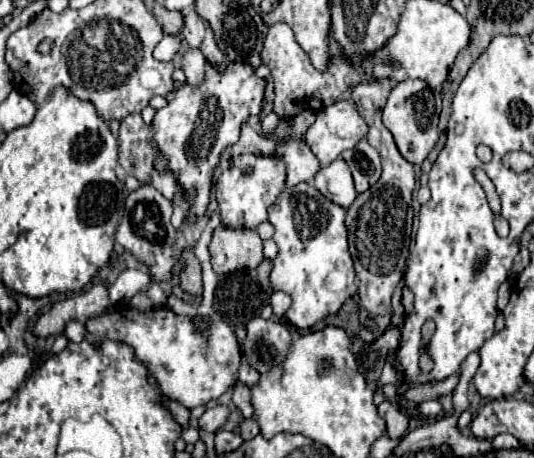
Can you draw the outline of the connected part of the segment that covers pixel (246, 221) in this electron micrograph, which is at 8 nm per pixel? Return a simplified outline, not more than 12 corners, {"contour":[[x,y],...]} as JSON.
{"contour":[[239,155],[215,183],[221,225],[267,221],[287,167]]}

